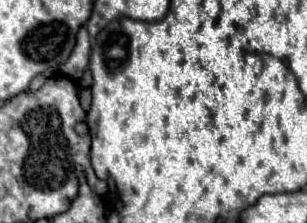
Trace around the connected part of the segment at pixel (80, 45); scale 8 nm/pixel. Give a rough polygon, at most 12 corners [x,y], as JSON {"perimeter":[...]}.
{"perimeter":[[81,27],[71,57],[61,73],[81,79],[91,53],[89,33]]}

